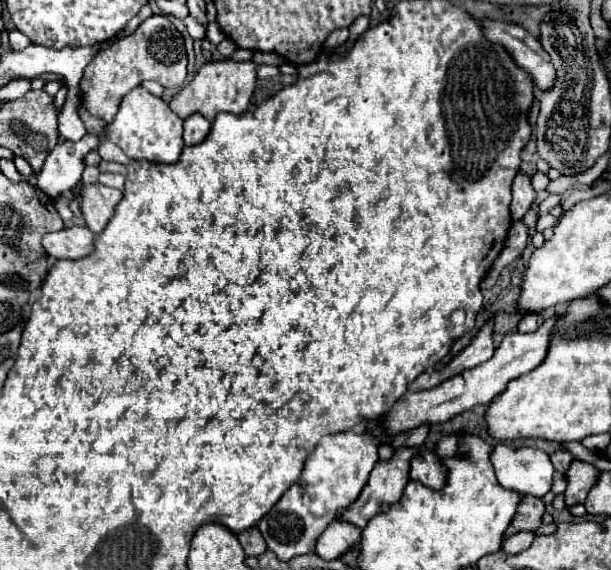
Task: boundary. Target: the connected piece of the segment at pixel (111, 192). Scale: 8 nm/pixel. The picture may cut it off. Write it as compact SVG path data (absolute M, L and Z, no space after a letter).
M95 182L95 184L85 186L81 196L83 196L81 212L87 222L87 228L93 234L99 234L107 226L107 222L111 220L115 206L121 202L123 192L117 188L109 188L101 182Z

